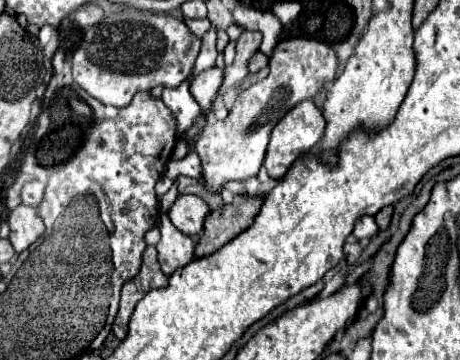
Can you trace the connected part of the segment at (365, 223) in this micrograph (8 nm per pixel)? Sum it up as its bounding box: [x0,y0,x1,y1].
[353,217,379,241]

